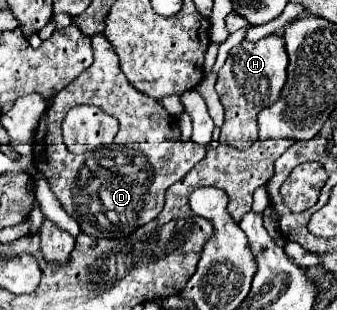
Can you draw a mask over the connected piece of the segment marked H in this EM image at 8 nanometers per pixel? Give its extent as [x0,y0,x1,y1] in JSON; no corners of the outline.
[216,33,288,149]

